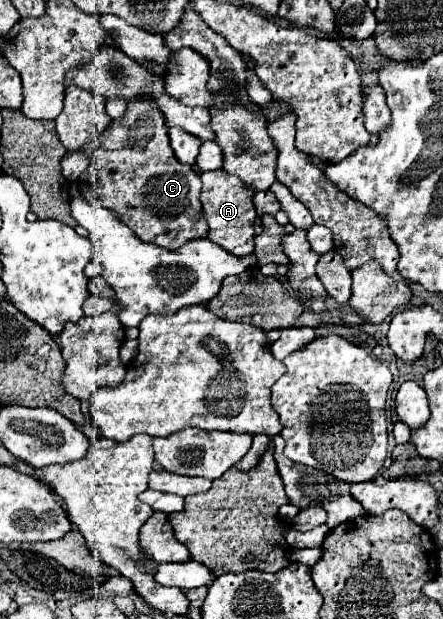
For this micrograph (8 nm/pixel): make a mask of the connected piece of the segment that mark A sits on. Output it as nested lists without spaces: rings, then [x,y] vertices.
[[[214,170],[214,172],[204,172],[200,174],[202,178],[202,194],[200,202],[204,208],[204,218],[210,226],[208,240],[220,244],[224,250],[232,252],[234,256],[248,256],[254,252],[254,236],[256,236],[256,210],[252,204],[254,190],[248,190],[240,182],[240,178],[232,174],[224,174],[224,170]]]

